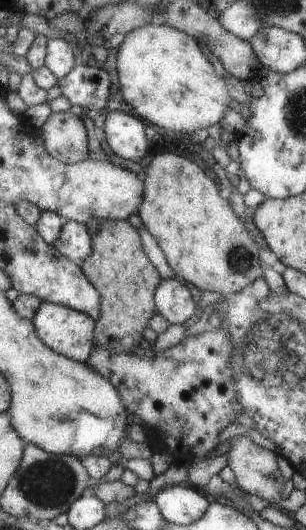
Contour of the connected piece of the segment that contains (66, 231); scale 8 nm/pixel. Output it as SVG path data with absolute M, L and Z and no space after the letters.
M73 220L66 221L62 230L59 231L59 239L55 239L52 247L66 259L79 264L91 255L90 233L87 232L84 224Z

